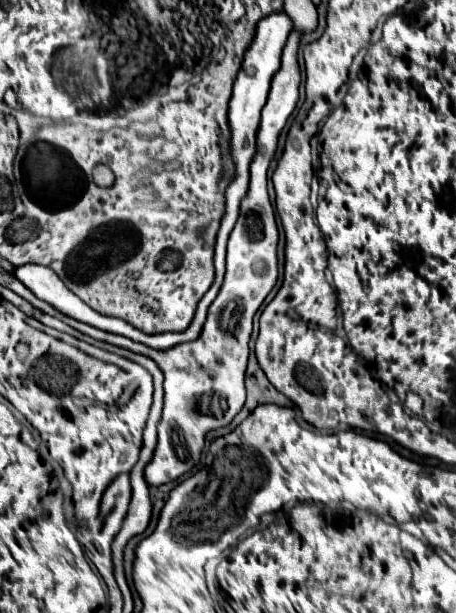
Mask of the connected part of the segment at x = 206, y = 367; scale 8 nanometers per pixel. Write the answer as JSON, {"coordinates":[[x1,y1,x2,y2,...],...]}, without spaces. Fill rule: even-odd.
{"coordinates":[[294,30,288,36,282,54,282,66,272,78,268,102,262,110,262,122,258,128,258,154,250,164,250,192,242,200,240,218,230,234,226,278,216,300,208,308,202,334,194,342,174,346,174,350,162,350,162,354,154,354,154,350,146,350,146,346,138,342,138,352,160,362,164,372,164,414,158,424,158,446,152,454,152,460,144,468,144,478,150,486,162,486,190,472,200,460,206,434,210,430,228,426,246,402,244,374,250,354,248,342,252,336,252,320,278,280,280,232,276,224,276,212,268,198,266,178,270,160,276,152,278,134,298,102,300,38,300,30]]}

